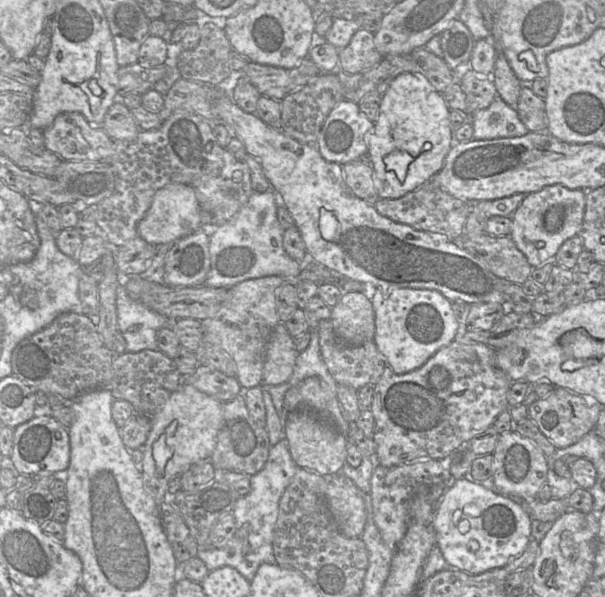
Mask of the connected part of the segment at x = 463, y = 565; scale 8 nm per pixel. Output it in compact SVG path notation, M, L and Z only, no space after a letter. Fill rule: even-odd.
M466 479L451 480L433 515L436 545L450 566L449 569L473 575L504 567L519 557L531 540L531 523L532 519L514 498ZM461 519L467 519L470 523L467 533L458 530ZM471 540L478 542L478 550L469 549Z

